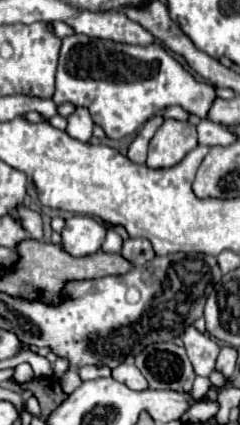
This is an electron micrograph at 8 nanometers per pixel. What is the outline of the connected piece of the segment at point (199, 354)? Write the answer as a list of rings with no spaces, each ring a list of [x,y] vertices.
[[[190,325],[182,335],[186,353],[196,369],[196,375],[210,375],[214,371],[214,361],[218,357],[220,347],[212,337],[206,333],[200,333],[194,325]]]

